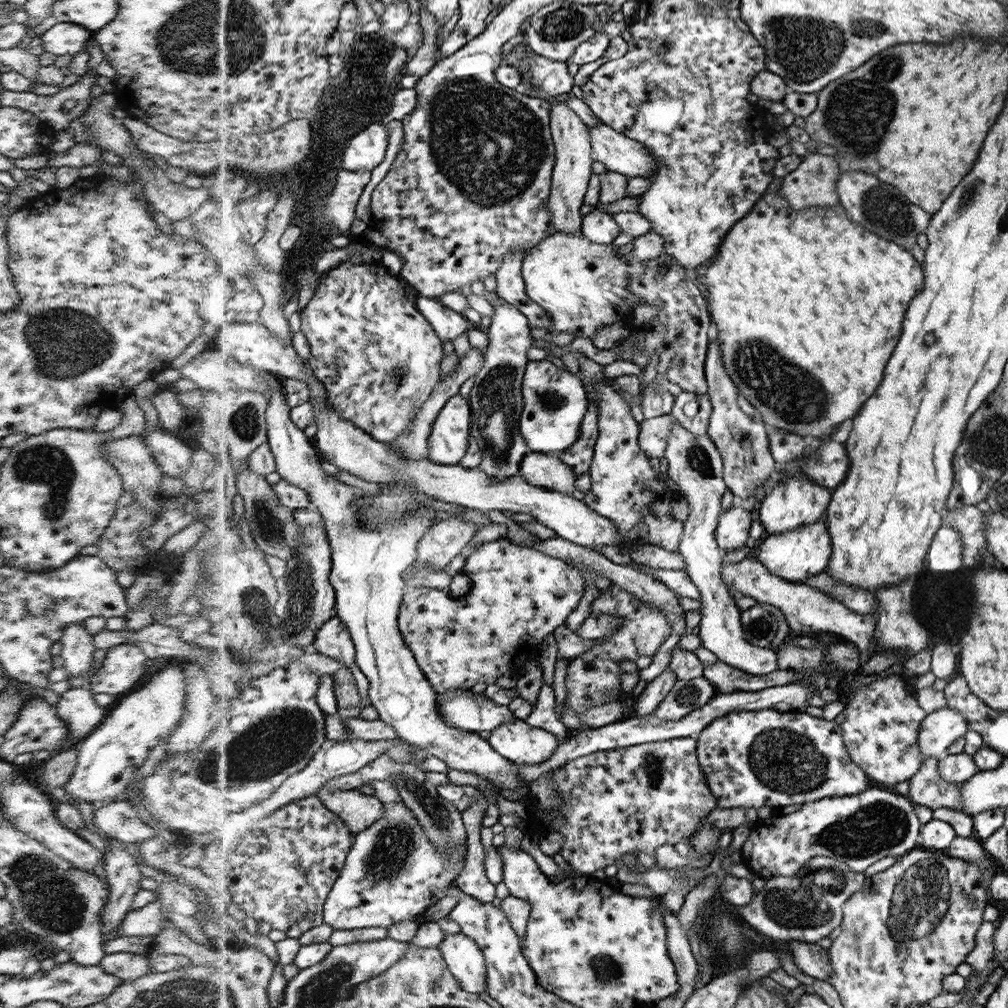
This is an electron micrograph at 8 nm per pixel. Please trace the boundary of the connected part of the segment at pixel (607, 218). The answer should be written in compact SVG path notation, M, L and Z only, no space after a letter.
M597 207L586 214L581 223L581 232L586 235L588 240L594 241L596 244L610 244L621 232L613 215Z

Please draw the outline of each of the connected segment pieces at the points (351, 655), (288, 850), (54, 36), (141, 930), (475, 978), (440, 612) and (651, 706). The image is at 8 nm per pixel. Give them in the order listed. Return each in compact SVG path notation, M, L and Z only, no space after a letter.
M340 616L322 626L315 641L315 650L345 663L351 669L357 664L357 645L349 626Z
M318 795L308 796L306 798L298 799L292 804L277 810L273 815L268 817L260 816L258 813L252 815L248 820L242 821L236 830L238 844L242 844L240 848L236 848L234 852L243 852L243 867L236 869L228 874L229 887L233 894L234 904L237 905L237 911L243 919L256 920L258 922L269 922L274 925L275 929L284 930L287 936L290 938L300 938L302 934L306 934L308 930L316 928L316 926L322 926L325 922L325 908L326 903L329 902L330 893L333 891L337 880L345 870L349 854L353 851L356 834L353 833L353 829L349 827L349 824L341 817L340 813L336 813L333 809L322 800L322 797Z
M58 23L50 30L41 35L41 50L54 54L56 57L62 55L76 55L86 50L88 42L93 34L88 29L78 24Z
M152 901L150 904L128 911L121 920L117 934L121 936L156 936L160 929L172 925L161 909L161 902Z
M463 932L448 934L440 946L450 971L462 982L466 993L480 995L488 990L488 965L481 947Z
M507 538L477 547L466 560L464 574L470 578L471 585L463 597L453 596L450 588L417 587L405 592L405 602L402 603L402 634L439 694L460 688L468 690L475 684L498 684L506 674L516 678L530 660L542 666L539 661L542 660L542 644L546 644L550 633L562 628L568 615L578 606L585 589L586 573L534 548L512 543Z
M666 668L660 676L646 683L642 693L636 697L634 714L636 716L652 715L654 709L664 700L676 682L677 676L670 668Z

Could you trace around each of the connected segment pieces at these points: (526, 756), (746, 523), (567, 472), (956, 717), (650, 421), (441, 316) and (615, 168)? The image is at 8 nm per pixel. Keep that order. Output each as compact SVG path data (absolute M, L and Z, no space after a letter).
M515 718L492 730L489 743L515 764L540 764L554 754L559 740L548 729Z
M750 501L737 502L719 516L717 542L721 549L728 552L751 543L750 527L752 513L757 510Z
M528 452L523 456L520 475L532 486L571 495L575 490L575 472L555 455Z
M948 706L925 716L918 737L921 753L936 760L948 754L950 744L969 731L969 723L960 711Z
M670 414L660 415L639 421L640 436L638 440L641 448L650 455L650 458L665 456L668 437L673 427L673 418Z
M422 297L419 307L432 321L434 328L440 332L441 339L444 341L460 338L464 332L473 326L465 315L444 306L438 298Z
M604 123L588 127L588 135L595 161L604 164L607 171L618 172L627 178L648 178L657 172L657 158L654 158L652 150L646 148L641 141Z

